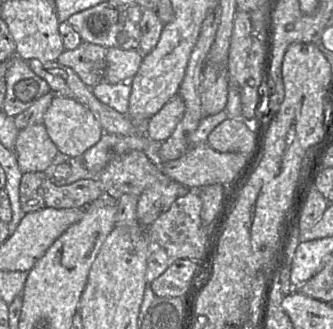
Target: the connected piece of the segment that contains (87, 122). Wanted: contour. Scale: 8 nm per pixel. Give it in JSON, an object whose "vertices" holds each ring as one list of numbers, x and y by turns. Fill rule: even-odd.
{"vertices":[[60,95,54,96,42,123,58,151,69,158,82,156,104,134,90,109]]}

